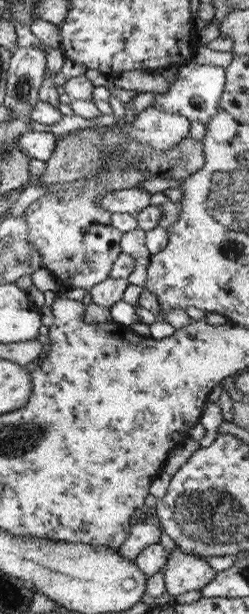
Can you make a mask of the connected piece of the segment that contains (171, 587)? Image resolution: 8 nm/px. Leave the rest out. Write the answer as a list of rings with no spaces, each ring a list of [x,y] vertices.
[[[176,545],[164,567],[166,591],[174,596],[200,591],[216,580],[216,573],[204,558],[185,554]]]

